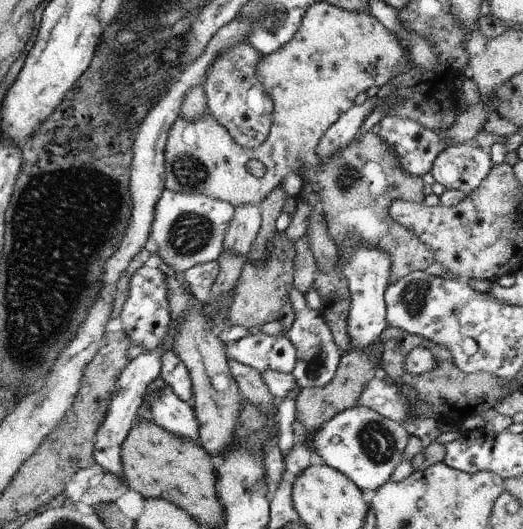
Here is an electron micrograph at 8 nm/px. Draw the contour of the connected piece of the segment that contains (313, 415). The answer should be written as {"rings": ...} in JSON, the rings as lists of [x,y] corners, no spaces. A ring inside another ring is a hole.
{"rings":[[[380,339],[373,347],[359,351],[351,351],[340,358],[335,377],[322,388],[301,389],[297,396],[296,415],[299,423],[311,433],[319,431],[329,420],[341,412],[359,405],[360,397],[367,382],[376,377],[376,369],[383,359],[384,342]]]}

